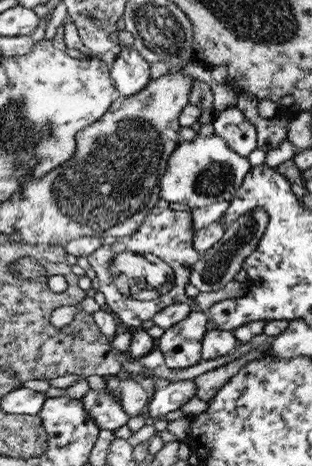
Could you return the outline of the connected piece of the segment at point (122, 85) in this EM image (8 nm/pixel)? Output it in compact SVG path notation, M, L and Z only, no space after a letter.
M122 45L112 65L112 76L120 97L130 97L145 88L150 79L150 63L133 47Z

